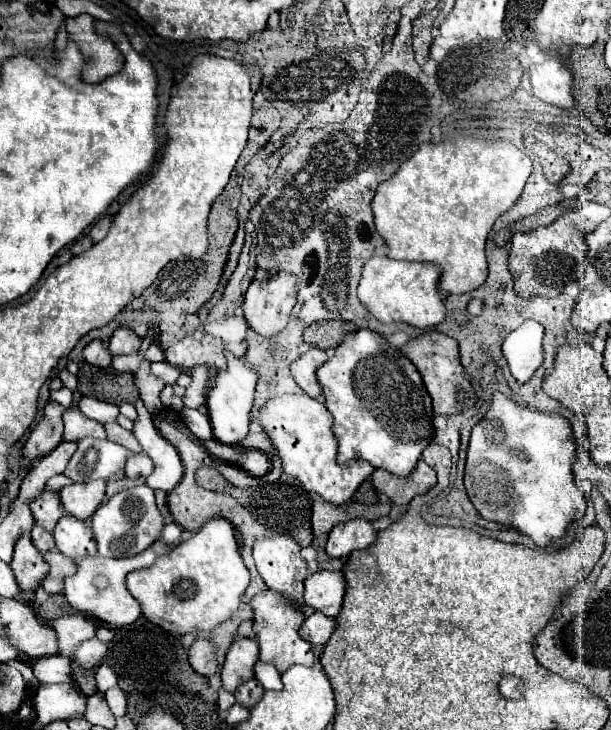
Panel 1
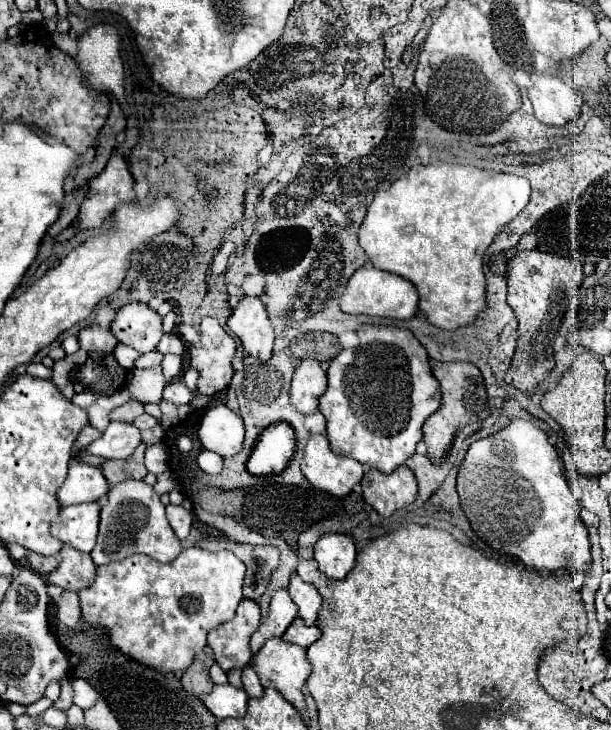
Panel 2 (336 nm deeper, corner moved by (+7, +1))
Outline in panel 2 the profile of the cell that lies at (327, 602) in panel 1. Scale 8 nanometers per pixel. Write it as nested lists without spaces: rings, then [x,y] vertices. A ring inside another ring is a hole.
[[[293,573],[289,579],[287,591],[289,591],[293,603],[299,607],[299,617],[307,625],[315,625],[317,611],[321,607],[321,595],[317,593],[317,589],[311,587],[309,583],[305,583],[297,573]]]

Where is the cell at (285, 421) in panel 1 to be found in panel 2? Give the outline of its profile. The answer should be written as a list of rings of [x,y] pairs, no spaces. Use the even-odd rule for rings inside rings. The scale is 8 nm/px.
[[[311,435],[301,463],[303,475],[315,489],[345,497],[363,477],[363,465],[329,449],[325,435]]]

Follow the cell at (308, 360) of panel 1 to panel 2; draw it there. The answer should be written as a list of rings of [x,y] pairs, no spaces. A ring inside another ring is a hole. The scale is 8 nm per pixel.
[[[303,359],[295,369],[291,383],[291,401],[303,415],[317,413],[317,397],[327,389],[325,369],[317,359]]]

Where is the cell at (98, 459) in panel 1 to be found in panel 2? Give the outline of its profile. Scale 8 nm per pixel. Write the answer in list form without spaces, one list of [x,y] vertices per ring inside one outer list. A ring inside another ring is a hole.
[[[109,423],[103,437],[85,447],[85,453],[105,459],[127,459],[141,443],[141,431],[133,423]]]

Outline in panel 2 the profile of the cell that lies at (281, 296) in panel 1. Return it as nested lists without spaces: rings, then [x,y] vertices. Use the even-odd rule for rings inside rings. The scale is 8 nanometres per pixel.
[[[245,297],[245,299],[239,303],[239,307],[233,311],[233,315],[231,315],[229,321],[227,321],[227,329],[241,339],[243,349],[245,349],[251,357],[257,357],[257,359],[261,359],[261,361],[271,359],[273,327],[271,327],[271,321],[267,319],[267,309],[265,309],[265,305],[263,305],[257,297]]]

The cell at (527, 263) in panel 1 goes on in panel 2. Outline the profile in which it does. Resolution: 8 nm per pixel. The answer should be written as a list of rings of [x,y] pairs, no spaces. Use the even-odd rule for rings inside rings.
[[[521,251],[507,263],[507,303],[519,321],[519,339],[511,367],[505,373],[505,383],[525,395],[533,395],[535,387],[545,381],[555,367],[551,341],[567,313],[567,303],[571,303],[573,293],[581,287],[581,267],[577,261],[541,251]]]

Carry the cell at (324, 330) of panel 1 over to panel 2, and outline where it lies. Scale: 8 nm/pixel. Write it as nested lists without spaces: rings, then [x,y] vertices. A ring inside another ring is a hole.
[[[311,331],[311,333],[305,333],[305,335],[291,339],[289,351],[295,359],[311,357],[311,359],[319,359],[321,363],[329,363],[331,353],[335,357],[341,351],[341,345],[337,343],[337,335]]]

